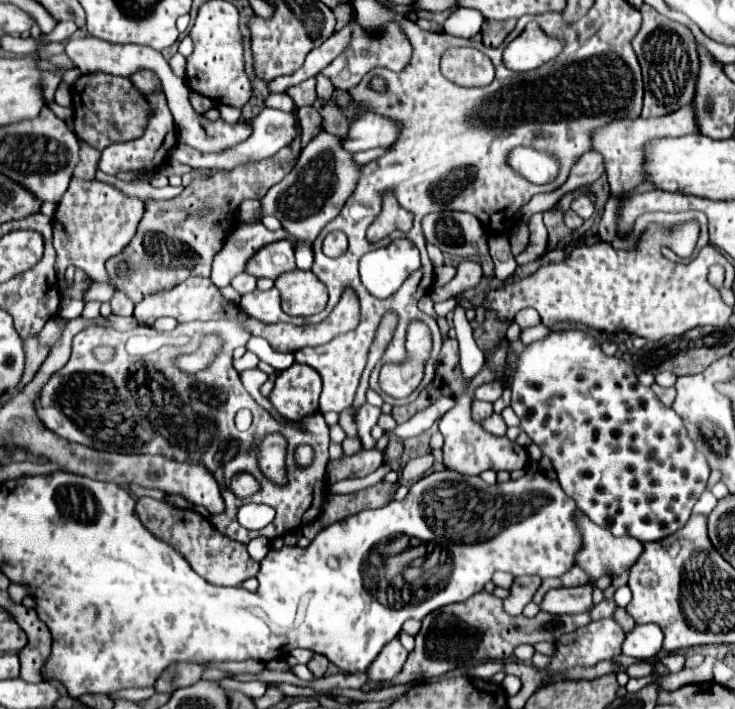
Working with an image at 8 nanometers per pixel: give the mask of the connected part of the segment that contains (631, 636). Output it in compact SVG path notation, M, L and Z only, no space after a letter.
M636 624L634 630L626 632L622 642L622 654L638 660L656 658L662 652L662 630L656 624Z

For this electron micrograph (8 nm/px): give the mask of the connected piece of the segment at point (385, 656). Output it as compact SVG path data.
M394 638L394 642L388 642L382 648L382 654L378 654L378 658L370 664L368 678L376 682L392 680L402 670L402 662L406 662L406 656L408 652L400 644L400 638Z

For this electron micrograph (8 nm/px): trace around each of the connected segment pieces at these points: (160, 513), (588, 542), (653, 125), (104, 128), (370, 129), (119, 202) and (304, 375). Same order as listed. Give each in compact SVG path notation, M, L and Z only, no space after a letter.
M138 498L136 502L136 514L140 522L162 542L174 546L186 562L190 562L190 568L200 574L210 584L218 586L240 586L244 580L258 574L260 564L250 558L246 544L234 542L222 532L214 530L208 518L200 516L196 510L184 510L168 504L166 500L154 500L154 498Z
M580 510L574 512L574 522L578 522L578 528L582 530L582 550L578 550L576 564L582 570L586 570L586 574L590 574L592 580L598 580L600 576L610 576L610 578L620 576L624 570L634 566L634 562L642 556L644 544L638 542L636 538L614 536L614 534L610 534L610 530L604 530L600 526L596 526L594 522L590 522L590 518L580 514Z
M684 106L672 114L666 114L666 116L658 116L658 118L620 118L618 122L610 122L610 126L602 126L598 132L592 134L592 146L594 150L598 150L598 154L602 154L604 158L604 166L606 166L606 174L608 174L608 184L610 184L610 190L612 190L612 198L606 202L606 208L604 208L604 214L602 214L602 220L600 220L600 226L598 226L598 232L596 232L596 238L606 242L606 244L612 244L614 248L620 248L618 242L618 234L616 234L616 212L618 212L618 204L620 204L620 198L632 190L634 186L642 184L644 182L644 146L654 140L654 138L666 138L666 136L682 136L682 134L696 134L698 132L698 126L696 126L696 120L694 120L694 112L692 112L692 106Z
M90 72L78 78L78 82L72 86L70 92L74 98L76 134L96 150L104 150L110 144L122 140L134 140L146 128L150 108L148 102L142 98L142 94L132 86L130 78L118 78L104 72Z
M362 114L352 120L348 126L346 138L342 138L342 148L350 154L370 150L370 148L388 148L390 142L396 142L398 126L390 118L378 114Z
M72 176L70 188L64 194L54 214L54 246L56 246L56 274L64 278L66 268L72 264L82 268L94 282L110 282L104 262L114 254L122 252L124 246L136 234L136 224L144 216L144 202L138 198L124 196L110 184L98 180L82 180Z
M294 362L290 368L278 372L274 390L268 398L288 420L302 420L318 412L320 390L320 374L310 366Z

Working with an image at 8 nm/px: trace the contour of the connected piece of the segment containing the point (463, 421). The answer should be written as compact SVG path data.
M460 396L456 398L456 406L452 410L448 410L442 418L440 418L440 432L444 436L444 466L468 474L468 476L476 476L484 470L520 470L526 468L528 464L528 452L526 448L518 446L516 442L510 442L506 436L494 436L490 432L486 432L478 422L472 420L470 396Z

